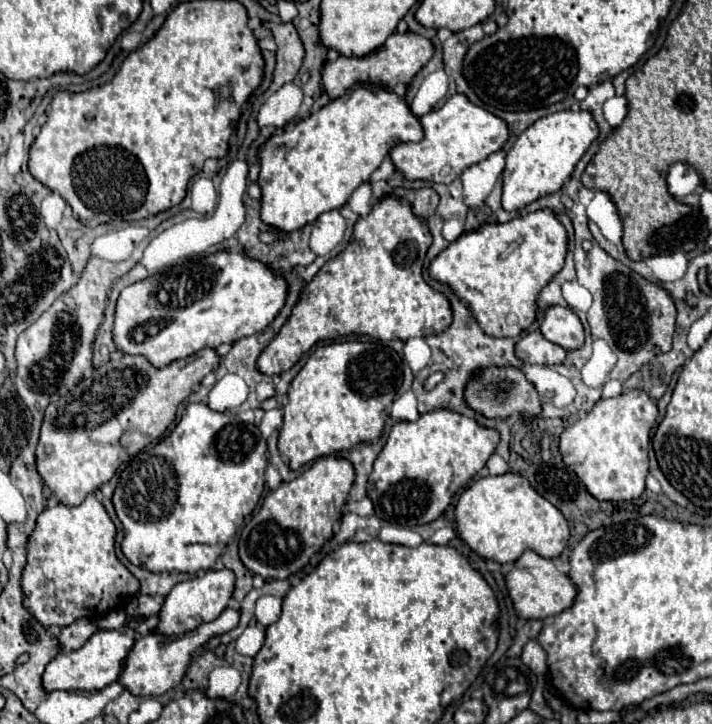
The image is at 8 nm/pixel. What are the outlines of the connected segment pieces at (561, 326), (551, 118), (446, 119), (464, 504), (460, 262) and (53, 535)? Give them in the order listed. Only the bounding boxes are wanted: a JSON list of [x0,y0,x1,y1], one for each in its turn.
[[540,307,584,351],[502,109,600,211],[390,95,510,183],[456,473,570,563],[428,209,568,337],[22,493,138,627]]

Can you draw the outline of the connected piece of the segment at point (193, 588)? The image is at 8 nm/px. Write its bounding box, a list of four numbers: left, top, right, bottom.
[158,569,236,635]

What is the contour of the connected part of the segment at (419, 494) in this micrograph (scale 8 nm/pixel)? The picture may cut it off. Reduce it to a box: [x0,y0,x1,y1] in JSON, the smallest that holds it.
[368,409,500,527]

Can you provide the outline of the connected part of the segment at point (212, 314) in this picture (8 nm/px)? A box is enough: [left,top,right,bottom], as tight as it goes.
[114,251,288,367]

